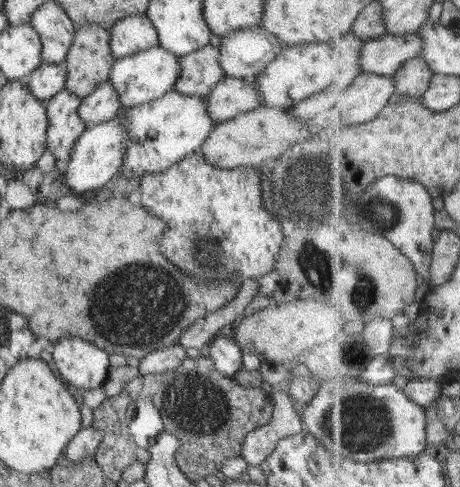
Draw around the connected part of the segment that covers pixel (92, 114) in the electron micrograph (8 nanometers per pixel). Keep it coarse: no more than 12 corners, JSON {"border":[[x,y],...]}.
{"border":[[110,80],[86,95],[78,116],[86,127],[114,118],[122,108]]}

